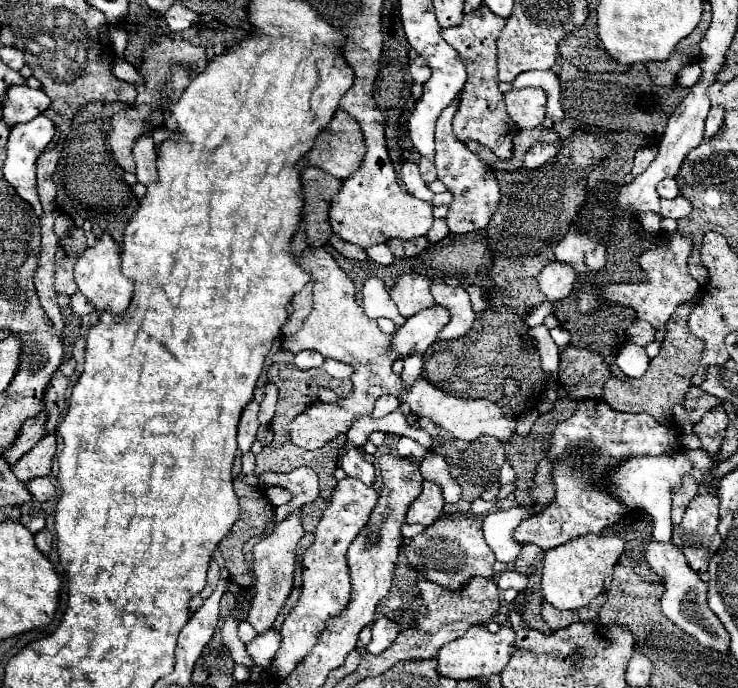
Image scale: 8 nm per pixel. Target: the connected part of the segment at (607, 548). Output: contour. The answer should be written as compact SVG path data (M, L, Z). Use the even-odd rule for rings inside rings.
M581 535L577 539L567 541L565 545L547 549L543 557L543 575L541 575L541 591L545 601L551 603L555 609L587 607L593 597L609 589L613 567L617 565L617 559L623 553L623 549L625 541L621 537L603 537L603 535Z

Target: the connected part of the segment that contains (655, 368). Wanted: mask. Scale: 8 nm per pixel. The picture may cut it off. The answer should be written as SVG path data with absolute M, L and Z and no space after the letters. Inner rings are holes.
M699 293L691 301L685 305L679 305L679 309L675 309L675 313L671 315L671 319L665 325L667 333L663 339L663 347L659 351L659 355L651 359L645 375L639 379L627 379L627 381L609 379L603 387L601 399L605 399L615 411L649 413L659 423L675 427L675 421L671 417L671 409L673 409L673 405L683 403L683 397L691 385L691 377L695 375L695 369L699 367L699 357L703 355L703 349L705 349L705 345L687 329L689 311L697 303L699 303Z

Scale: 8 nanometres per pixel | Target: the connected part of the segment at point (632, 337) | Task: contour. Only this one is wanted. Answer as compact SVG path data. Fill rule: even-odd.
M635 321L633 325L627 327L627 337L631 343L645 347L655 339L655 329L647 321Z

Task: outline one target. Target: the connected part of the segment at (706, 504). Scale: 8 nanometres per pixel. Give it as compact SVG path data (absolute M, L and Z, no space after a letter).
M695 495L689 503L683 521L673 527L671 541L683 551L693 571L707 571L709 559L721 545L717 533L719 499L717 495Z

